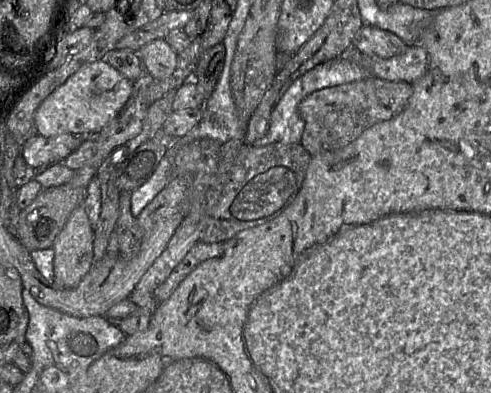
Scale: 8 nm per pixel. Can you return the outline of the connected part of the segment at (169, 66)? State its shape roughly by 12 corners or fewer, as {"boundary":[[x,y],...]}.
{"boundary":[[165,39],[137,52],[144,70],[159,81],[175,74],[177,52]]}

